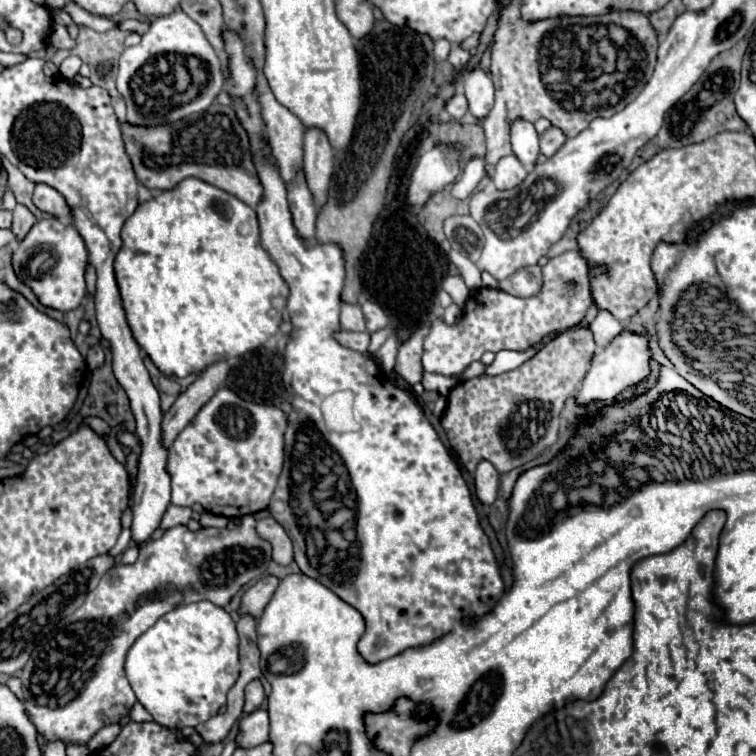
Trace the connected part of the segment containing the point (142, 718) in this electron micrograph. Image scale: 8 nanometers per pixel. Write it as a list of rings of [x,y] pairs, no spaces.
[[[136,702],[136,704],[130,708],[130,718],[132,718],[134,722],[148,722],[148,720],[152,720],[152,716],[146,712],[146,708],[144,708],[140,702]]]

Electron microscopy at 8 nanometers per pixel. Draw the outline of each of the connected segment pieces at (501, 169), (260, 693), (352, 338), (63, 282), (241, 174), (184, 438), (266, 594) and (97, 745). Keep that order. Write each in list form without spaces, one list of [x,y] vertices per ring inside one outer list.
[[[508,156],[502,158],[496,166],[494,166],[494,186],[498,190],[512,190],[516,186],[522,184],[522,180],[528,176],[524,164],[516,158],[516,156]]]
[[[252,680],[248,686],[246,686],[246,704],[244,704],[244,714],[250,714],[254,712],[264,700],[264,688],[262,688],[262,682],[260,680]]]
[[[338,330],[332,336],[342,346],[346,346],[350,350],[358,350],[358,352],[366,352],[366,348],[370,344],[370,334],[368,332],[346,332],[346,330]]]
[[[56,218],[36,222],[14,250],[12,264],[18,278],[34,290],[44,306],[68,312],[78,308],[86,296],[84,274],[88,266],[88,250],[72,224],[62,224]]]
[[[212,104],[204,112],[160,126],[138,126],[122,122],[120,130],[134,174],[138,182],[150,190],[170,190],[180,180],[194,176],[234,194],[252,208],[262,198],[260,182],[256,178],[258,174],[248,150],[248,136],[232,106]]]
[[[228,386],[220,388],[168,448],[172,504],[192,506],[198,502],[206,512],[226,518],[264,510],[282,472],[286,418],[276,406],[246,402]]]
[[[266,576],[262,580],[258,580],[254,586],[250,586],[246,590],[246,594],[242,596],[242,604],[240,604],[240,612],[244,610],[252,610],[252,614],[256,614],[256,618],[260,618],[264,606],[270,602],[276,586],[278,586],[278,578],[276,576]]]
[[[110,724],[110,726],[104,726],[100,728],[92,740],[86,744],[90,750],[100,750],[104,746],[108,746],[108,742],[112,742],[112,738],[116,738],[116,734],[120,732],[120,724]]]

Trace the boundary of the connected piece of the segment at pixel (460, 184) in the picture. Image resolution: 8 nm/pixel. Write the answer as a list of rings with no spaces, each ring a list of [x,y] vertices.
[[[470,160],[464,168],[464,172],[460,174],[458,182],[452,184],[452,196],[456,198],[468,198],[472,196],[472,192],[476,190],[478,182],[486,176],[486,168],[484,168],[484,160]]]

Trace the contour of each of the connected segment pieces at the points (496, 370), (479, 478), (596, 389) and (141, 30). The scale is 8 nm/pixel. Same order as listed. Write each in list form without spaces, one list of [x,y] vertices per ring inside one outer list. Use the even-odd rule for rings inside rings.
[[[558,332],[546,334],[540,342],[532,344],[532,346],[528,346],[528,348],[524,348],[524,350],[500,350],[500,352],[496,352],[494,362],[486,366],[486,374],[496,376],[496,374],[504,374],[504,372],[510,372],[510,370],[518,368],[520,364],[524,364],[526,360],[530,360],[530,358],[540,350],[542,344],[546,344],[546,342],[548,342],[550,338],[554,338],[554,336],[558,336]]]
[[[480,462],[476,470],[476,496],[482,504],[492,506],[498,498],[500,490],[500,476],[498,470],[490,462]]]
[[[622,330],[606,348],[600,348],[590,362],[590,370],[586,372],[586,378],[582,380],[582,386],[576,394],[576,404],[578,406],[590,406],[594,402],[602,404],[612,404],[616,398],[634,384],[644,384],[650,376],[650,340],[644,332],[632,332],[632,330]]]
[[[124,20],[122,24],[120,24],[120,28],[122,30],[126,30],[126,32],[136,32],[136,34],[146,34],[146,30],[150,28],[150,22],[148,20]]]

